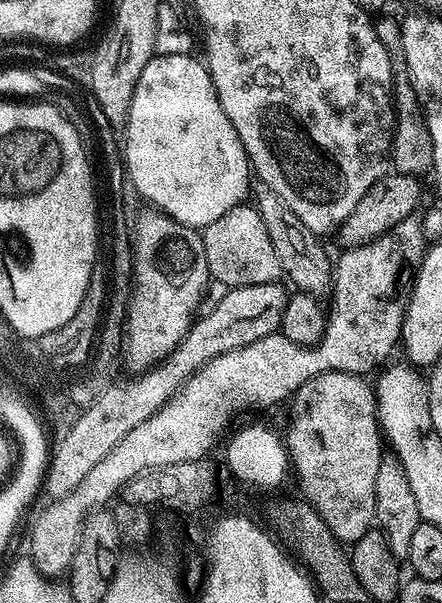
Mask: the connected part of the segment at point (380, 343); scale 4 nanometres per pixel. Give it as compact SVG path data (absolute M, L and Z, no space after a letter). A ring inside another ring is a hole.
M413 214L402 218L398 226L394 226L377 240L371 240L357 248L341 251L334 264L332 278L332 309L326 312L324 336L316 344L301 346L290 342L283 334L258 338L258 342L250 342L250 346L242 346L236 350L223 352L203 364L193 372L184 384L154 414L150 414L144 422L138 422L126 438L122 438L104 455L102 462L97 462L90 469L90 474L74 486L74 490L57 495L53 504L48 504L36 516L32 524L32 533L26 540L26 547L32 551L32 563L49 578L56 578L67 573L72 565L74 550L80 541L80 530L88 513L104 506L107 500L117 499L118 493L125 484L146 470L154 470L158 466L174 466L191 460L204 460L207 452L216 444L216 439L228 428L228 423L239 412L248 412L252 407L268 408L271 404L291 401L297 390L310 378L327 372L345 372L355 376L367 377L368 372L375 373L381 366L393 359L392 351L397 351L404 330L404 311L408 309L408 298L412 295L412 285L416 279L416 269L424 260L426 241L422 234L420 216Z

